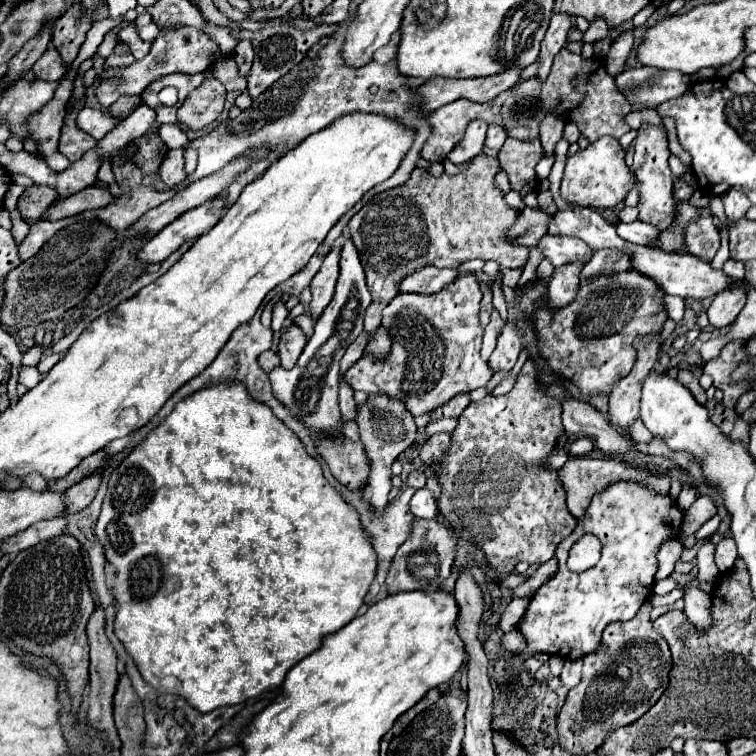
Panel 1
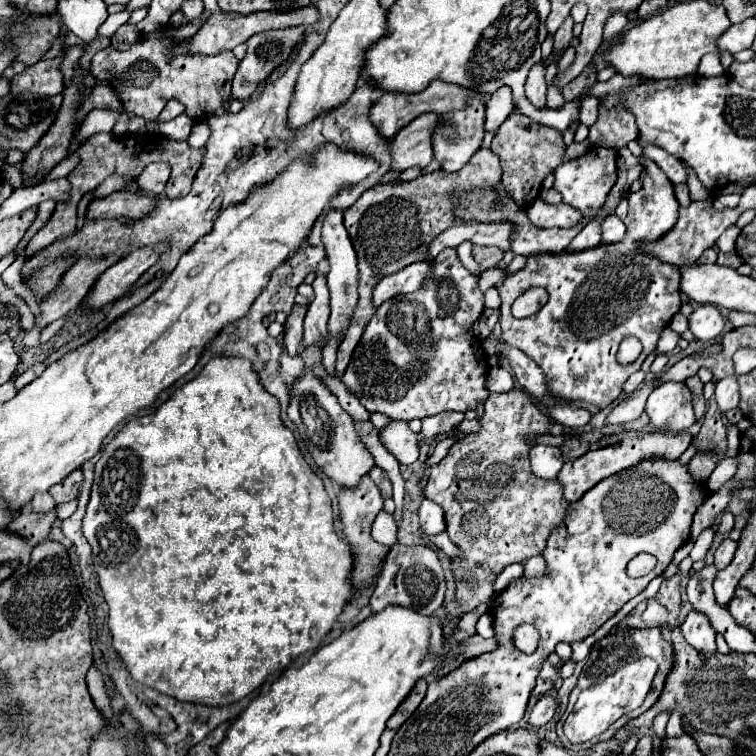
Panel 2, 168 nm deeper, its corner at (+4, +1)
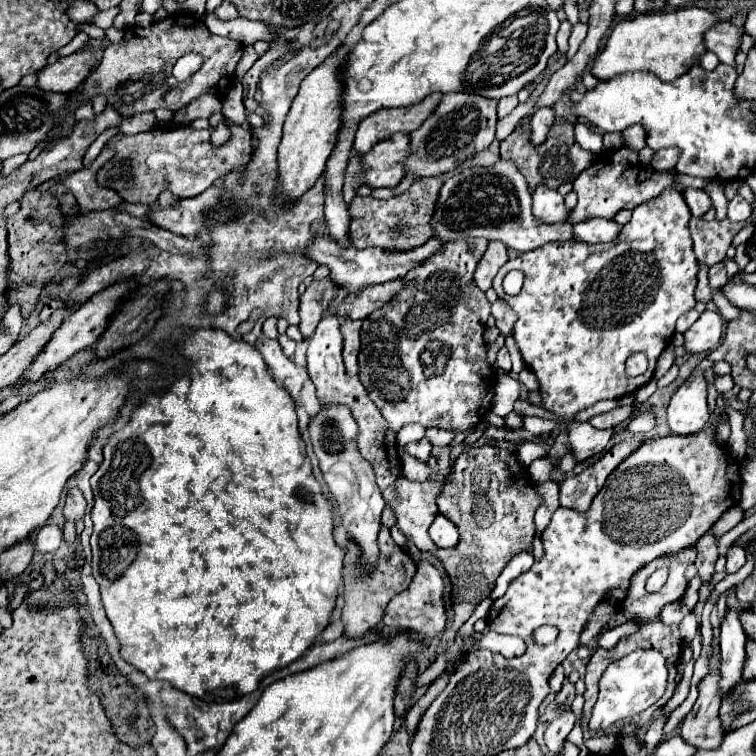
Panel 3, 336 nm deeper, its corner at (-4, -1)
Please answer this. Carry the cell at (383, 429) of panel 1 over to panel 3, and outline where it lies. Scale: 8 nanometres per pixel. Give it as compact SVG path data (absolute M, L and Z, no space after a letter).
M422 438L420 442L410 442L410 444L408 444L404 450L406 450L410 456L414 456L414 458L418 458L418 460L426 462L426 460L430 458L432 444L428 444L428 440L426 440L426 438Z

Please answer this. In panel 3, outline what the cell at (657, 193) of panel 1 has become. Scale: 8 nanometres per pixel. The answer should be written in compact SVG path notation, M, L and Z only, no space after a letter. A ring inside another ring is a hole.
M666 188L660 196L634 208L632 220L622 226L612 246L570 240L550 242L508 260L500 268L494 278L494 290L498 298L508 302L518 316L512 336L520 348L526 368L530 368L538 378L542 408L552 412L556 418L570 422L580 410L600 400L614 400L636 392L652 378L658 356L672 342L678 316L696 306L694 290L698 282L698 260L694 256L688 230L690 218L692 214L688 212L682 194L676 188ZM510 270L524 272L524 286L518 296L508 296L502 286L498 286L498 278L504 280ZM634 352L646 352L650 366L642 376L626 378L624 362Z

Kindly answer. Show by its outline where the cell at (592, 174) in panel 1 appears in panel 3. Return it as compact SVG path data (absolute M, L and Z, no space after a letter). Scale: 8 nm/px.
M620 148L614 152L604 152L598 156L598 160L582 172L574 180L574 192L578 194L578 204L574 210L570 210L566 222L576 224L580 220L590 220L590 218L608 218L612 220L620 210L632 210L638 204L652 200L664 192L664 188L674 186L674 172L652 172L652 176L646 182L638 180L638 152L632 148Z

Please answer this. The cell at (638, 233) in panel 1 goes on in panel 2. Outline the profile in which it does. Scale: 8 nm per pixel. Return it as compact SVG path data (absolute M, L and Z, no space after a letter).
M618 216L606 218L604 220L604 228L602 228L602 240L606 244L614 244L614 242L622 242L620 238L624 238L626 234L626 226Z

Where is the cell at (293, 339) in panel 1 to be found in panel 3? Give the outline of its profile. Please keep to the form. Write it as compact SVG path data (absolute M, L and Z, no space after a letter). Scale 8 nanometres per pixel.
M332 278L312 280L300 296L300 332L304 338L312 336L316 324L322 320L330 302L336 298L340 286Z

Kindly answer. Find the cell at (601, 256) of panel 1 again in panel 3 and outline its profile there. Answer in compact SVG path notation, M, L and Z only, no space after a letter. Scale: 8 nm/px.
M692 218L690 220L690 232L694 240L694 252L700 264L714 266L726 258L726 250L732 244L732 238L746 222L730 222L728 218L718 222L706 222L704 218Z

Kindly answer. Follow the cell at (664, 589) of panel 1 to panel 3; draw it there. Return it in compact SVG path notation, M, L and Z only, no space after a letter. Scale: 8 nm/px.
M728 610L726 620L720 624L720 698L728 696L728 692L742 680L742 664L744 664L744 644L746 634L738 620L738 610Z

